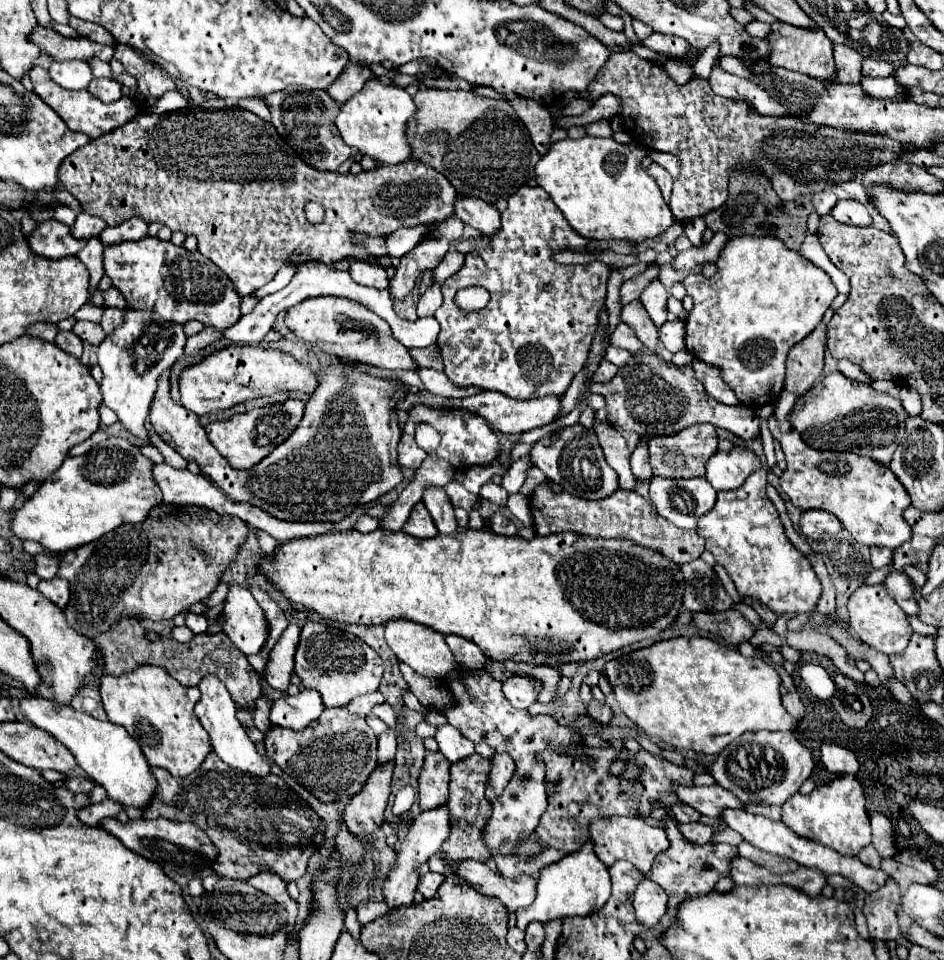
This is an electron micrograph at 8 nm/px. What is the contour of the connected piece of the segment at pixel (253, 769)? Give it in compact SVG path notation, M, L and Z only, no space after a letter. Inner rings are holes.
M204 676L200 680L200 684L198 684L198 688L200 688L202 696L200 696L200 702L194 708L194 714L200 720L200 724L204 726L204 730L208 732L214 752L228 766L232 766L232 768L236 768L240 772L248 772L252 776L266 776L270 772L270 764L268 764L268 760L264 760L256 752L252 740L248 738L248 734L244 730L244 726L238 722L238 718L236 718L236 704L232 702L232 696L228 694L228 690L220 682L220 678L216 678L216 676Z

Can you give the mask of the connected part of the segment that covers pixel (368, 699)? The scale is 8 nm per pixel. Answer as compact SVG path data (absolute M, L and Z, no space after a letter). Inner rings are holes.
M374 692L374 694L366 694L366 696L354 698L346 708L350 710L350 714L362 714L362 716L366 716L372 710L372 706L376 706L380 702L384 702L384 696L380 692Z

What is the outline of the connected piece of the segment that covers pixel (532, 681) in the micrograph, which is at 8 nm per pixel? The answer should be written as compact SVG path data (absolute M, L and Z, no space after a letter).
M510 676L504 680L504 694L516 708L530 708L538 702L542 688L542 680L532 676Z

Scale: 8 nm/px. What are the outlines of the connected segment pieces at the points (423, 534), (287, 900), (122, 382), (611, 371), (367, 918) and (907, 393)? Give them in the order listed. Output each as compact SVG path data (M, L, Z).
M418 502L412 508L410 518L404 524L404 532L408 532L410 536L416 536L416 538L434 538L438 534L436 526L432 522L432 516L428 514L428 510L426 510L426 506L422 502Z
M260 872L260 874L252 876L252 878L248 878L248 882L250 882L256 890L260 890L260 892L264 892L266 896L274 898L280 906L286 908L286 912L288 912L288 940L292 940L292 930L296 928L298 904L288 896L288 892L286 892L286 882L284 882L278 874L272 874L272 872Z
M126 310L124 324L116 328L98 346L98 364L104 372L100 382L104 404L118 414L120 424L136 438L148 442L148 432L144 420L148 418L150 404L154 400L158 378L170 364L182 356L186 344L186 334L182 326L174 322L164 322L158 314L140 314Z
M602 360L600 366L598 366L598 370L596 370L594 376L592 376L592 382L600 382L600 384L602 384L602 382L610 382L616 372L618 372L618 366L610 364L608 360Z
M368 900L360 902L360 906L358 906L358 922L364 926L364 924L384 916L386 912L388 912L388 904L384 904L384 902L368 902Z
M902 388L900 390L900 402L906 408L906 412L910 416L920 416L922 412L922 402L920 402L920 394L912 388Z

